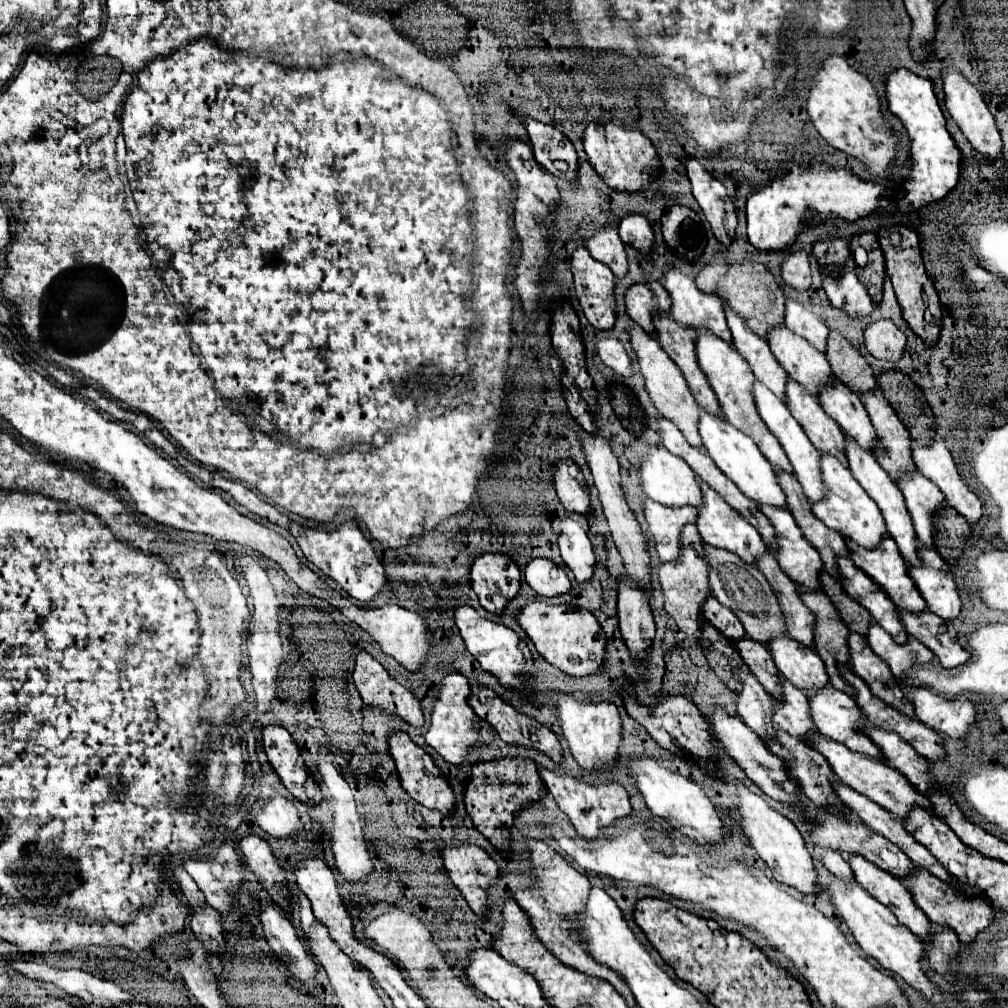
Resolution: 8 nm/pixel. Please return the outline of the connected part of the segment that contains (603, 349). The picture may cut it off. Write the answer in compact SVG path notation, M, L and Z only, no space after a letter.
M602 338L596 342L596 352L600 356L600 360L610 366L612 370L616 370L622 376L630 376L632 368L630 368L630 358L624 350L624 346L616 340L616 338Z

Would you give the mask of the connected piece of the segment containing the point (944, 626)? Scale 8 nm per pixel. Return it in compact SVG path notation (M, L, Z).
M900 610L900 622L912 638L920 640L938 656L944 668L960 666L970 658L970 652L962 650L958 644L956 630L950 620L942 620L928 610L922 610L918 614Z

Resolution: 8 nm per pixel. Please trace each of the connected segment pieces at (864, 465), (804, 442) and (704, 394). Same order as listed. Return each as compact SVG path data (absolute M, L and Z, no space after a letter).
M846 436L846 458L848 458L848 466L850 466L852 474L854 474L854 478L862 484L866 494L878 504L878 508L880 508L880 512L884 516L886 528L888 528L890 536L896 540L902 558L906 562L910 562L912 566L918 566L918 558L914 556L918 540L916 540L916 534L914 534L912 520L910 520L910 514L906 510L906 504L902 502L902 492L898 490L896 482L886 474L886 470L882 470L882 466L876 462L876 458L868 450L862 450L858 444L854 444L854 440L850 436Z
M756 380L754 388L752 388L752 394L754 394L754 402L756 402L760 418L764 420L764 424L770 428L770 432L778 438L780 446L784 448L784 452L786 452L786 456L788 456L788 460L790 460L790 464L794 468L794 476L798 478L798 482L804 488L804 494L812 502L820 500L824 496L824 484L822 484L822 472L820 472L820 452L808 442L808 436L802 430L802 426L794 420L794 416L786 408L786 404L772 390L768 390L766 386L762 386L762 382Z
M662 312L654 314L652 322L656 328L656 340L684 374L694 400L700 406L704 406L710 414L720 416L722 412L720 412L716 394L710 390L710 384L706 382L706 376L702 374L696 362L696 350L694 350L696 330L686 328L684 324L672 320L668 314L662 314Z

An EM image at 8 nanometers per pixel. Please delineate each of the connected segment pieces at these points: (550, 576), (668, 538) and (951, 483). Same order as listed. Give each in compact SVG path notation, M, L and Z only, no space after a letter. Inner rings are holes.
M534 558L526 566L524 578L540 596L558 596L572 588L566 572L548 558Z
M650 498L642 500L644 518L648 522L650 538L656 544L656 552L662 562L674 562L678 558L680 544L680 528L688 522L696 522L698 510L692 506L670 508L662 506Z
M932 438L926 446L914 444L912 458L916 468L942 490L946 502L954 506L968 520L968 524L978 522L982 516L982 502L962 482L952 454L942 438Z

